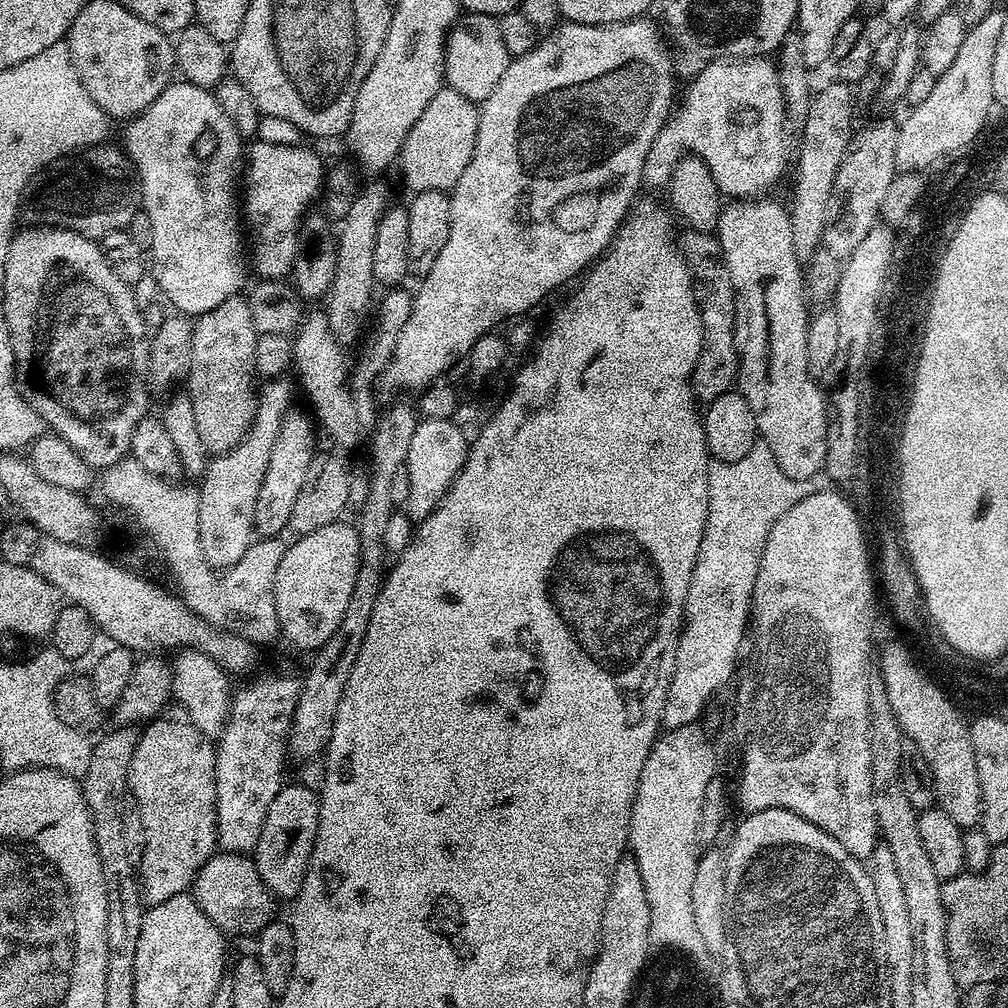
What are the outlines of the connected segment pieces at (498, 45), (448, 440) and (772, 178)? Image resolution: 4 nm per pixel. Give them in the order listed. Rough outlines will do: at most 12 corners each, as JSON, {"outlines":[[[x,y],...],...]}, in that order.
{"outlines":[[[461,15],[444,46],[447,87],[482,102],[510,57],[497,17]],[[421,419],[410,438],[409,520],[440,504],[468,457],[452,420]],[[708,62],[654,138],[642,184],[685,154],[760,198],[790,152],[777,65]]]}

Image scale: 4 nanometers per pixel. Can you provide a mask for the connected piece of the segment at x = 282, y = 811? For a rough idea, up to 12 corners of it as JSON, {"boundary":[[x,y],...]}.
{"boundary":[[285,783],[254,859],[273,897],[299,896],[319,795]]}

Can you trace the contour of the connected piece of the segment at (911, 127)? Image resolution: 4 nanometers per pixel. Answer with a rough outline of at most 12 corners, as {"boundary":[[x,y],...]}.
{"boundary":[[1005,13],[971,25],[934,91],[899,121],[896,167],[967,149],[994,108]]}

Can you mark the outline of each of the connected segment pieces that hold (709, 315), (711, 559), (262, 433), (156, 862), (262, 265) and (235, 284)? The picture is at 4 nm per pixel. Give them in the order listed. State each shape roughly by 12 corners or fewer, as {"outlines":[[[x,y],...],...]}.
{"outlines":[[[685,231],[678,247],[704,280],[704,349],[692,394],[733,391],[736,298],[712,232]],[[762,439],[709,463],[665,729],[737,671],[786,477]],[[288,378],[264,380],[234,450],[198,484],[202,554],[232,568],[253,544],[254,505],[293,404]],[[151,721],[128,771],[148,906],[185,895],[218,848],[213,741]],[[254,143],[242,216],[257,277],[279,281],[326,184],[303,143]],[[169,84],[123,128],[159,291],[244,284],[240,132]]]}

